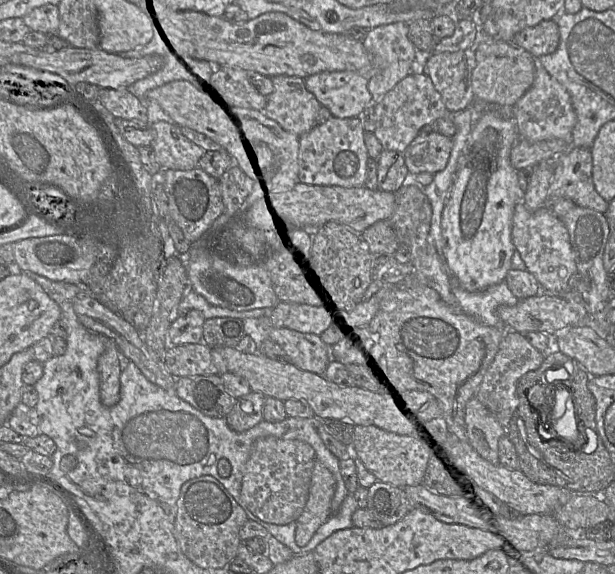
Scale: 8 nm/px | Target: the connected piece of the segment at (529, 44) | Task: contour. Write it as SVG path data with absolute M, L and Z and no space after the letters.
M552 19L544 20L520 31L513 42L538 59L557 50L560 42L559 27Z

